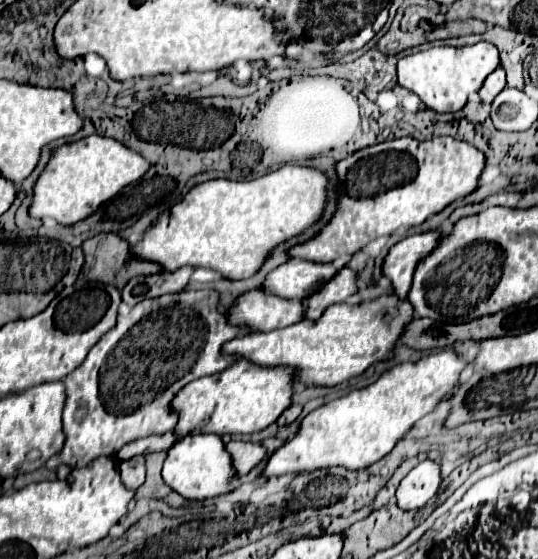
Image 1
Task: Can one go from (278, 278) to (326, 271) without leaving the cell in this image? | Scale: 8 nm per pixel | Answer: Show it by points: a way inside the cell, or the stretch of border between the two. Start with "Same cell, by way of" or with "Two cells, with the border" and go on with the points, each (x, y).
Same cell, by way of (302, 266)

